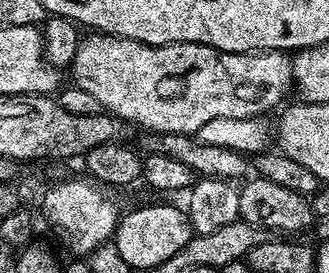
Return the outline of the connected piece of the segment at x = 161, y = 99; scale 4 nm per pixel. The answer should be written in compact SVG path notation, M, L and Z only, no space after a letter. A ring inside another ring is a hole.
M99 31L81 36L80 46L72 59L70 72L75 88L90 91L101 110L125 123L137 121L153 134L187 133L196 135L210 119L246 119L268 115L268 112L294 89L292 60L284 51L231 53L202 43L179 41L173 45L147 45L134 39L115 37Z

